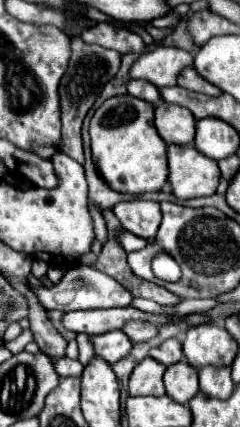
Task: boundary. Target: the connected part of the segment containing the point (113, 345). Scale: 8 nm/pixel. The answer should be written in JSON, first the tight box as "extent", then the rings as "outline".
{"extent":[92,331,132,363],"outline":[[[110,331],[104,335],[92,337],[92,343],[94,343],[94,351],[100,357],[104,357],[108,363],[116,363],[124,359],[132,349],[132,341],[122,331]]]}

